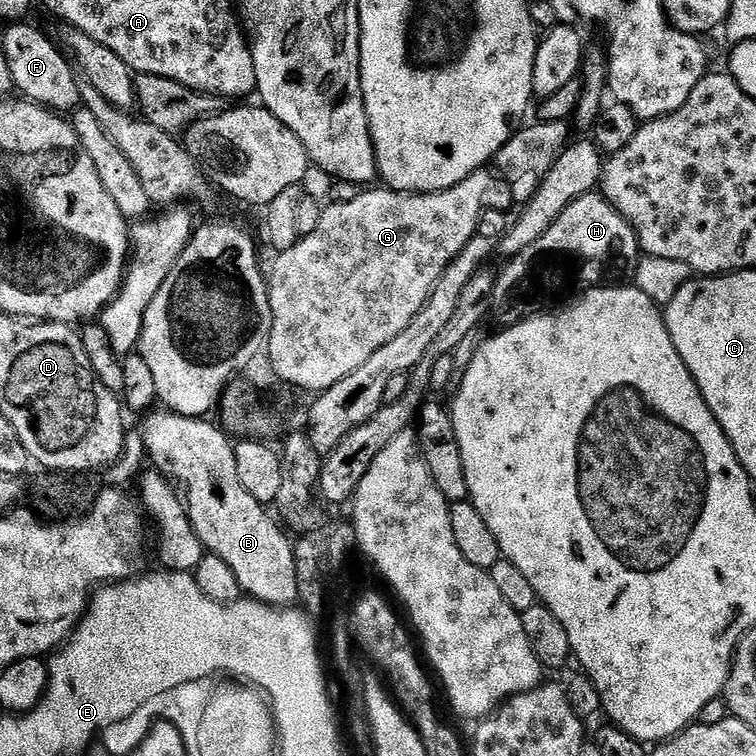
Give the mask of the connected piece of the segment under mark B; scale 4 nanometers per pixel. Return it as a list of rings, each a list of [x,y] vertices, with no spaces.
[[[171,410],[156,411],[149,411],[143,417],[144,428],[139,429],[144,440],[144,451],[151,467],[178,489],[193,534],[197,536],[203,551],[226,562],[226,566],[234,572],[234,578],[237,579],[240,591],[245,597],[273,606],[295,605],[299,592],[298,578],[295,576],[293,541],[274,519],[273,513],[260,504],[258,498],[251,496],[246,491],[246,486],[242,486],[242,481],[238,479],[238,464],[234,462],[236,449],[233,441],[228,441],[229,433],[223,427],[215,428],[208,420],[195,420],[197,417],[192,414]]]

